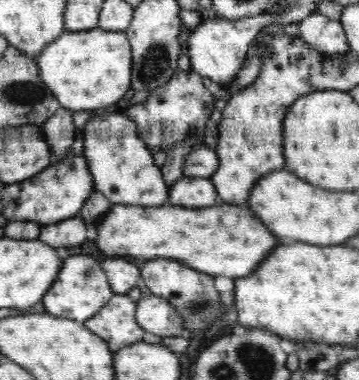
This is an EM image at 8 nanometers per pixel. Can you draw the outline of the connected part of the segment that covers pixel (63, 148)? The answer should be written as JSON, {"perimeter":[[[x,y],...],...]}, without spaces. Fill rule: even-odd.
{"perimeter":[[[60,107],[56,114],[42,125],[44,138],[52,148],[51,163],[53,164],[57,163],[62,155],[67,155],[77,137],[73,113],[71,109]]]}

